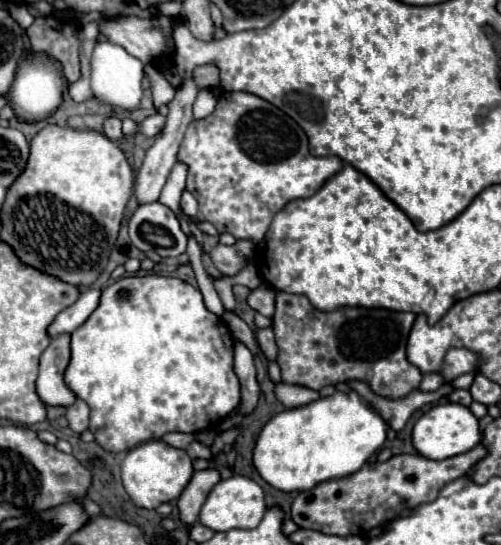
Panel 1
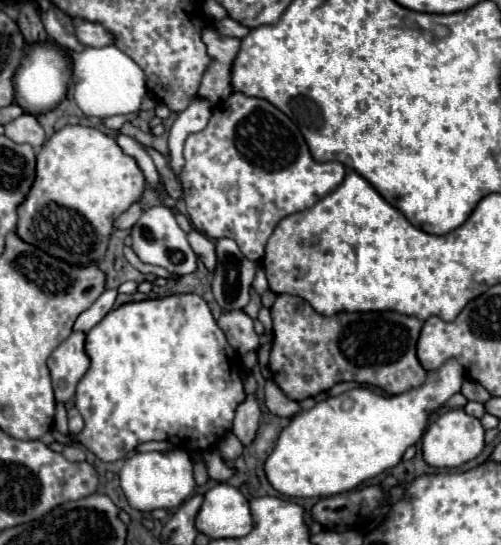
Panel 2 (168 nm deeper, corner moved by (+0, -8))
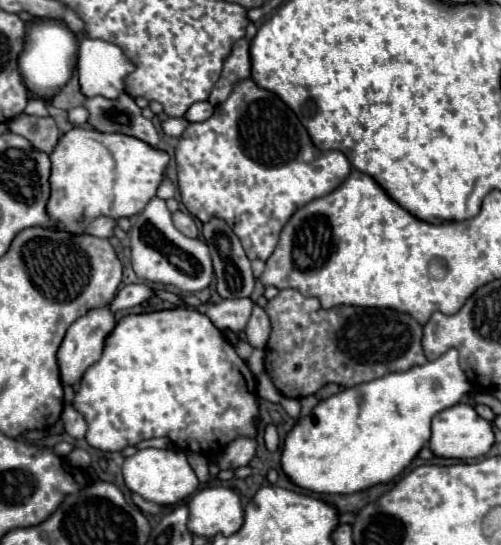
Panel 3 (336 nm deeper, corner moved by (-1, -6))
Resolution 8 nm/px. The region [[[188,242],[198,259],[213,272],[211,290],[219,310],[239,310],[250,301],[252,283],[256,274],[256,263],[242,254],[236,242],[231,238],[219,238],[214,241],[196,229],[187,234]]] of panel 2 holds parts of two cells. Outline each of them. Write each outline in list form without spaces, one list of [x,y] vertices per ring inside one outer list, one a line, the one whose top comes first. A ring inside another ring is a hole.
[[[196,229],[191,230],[187,234],[188,242],[193,252],[197,254],[198,259],[206,266],[207,270],[213,272],[217,265],[217,257],[215,255],[214,240],[202,234]]]
[[[231,238],[214,241],[217,265],[211,290],[219,310],[239,310],[250,301],[256,263],[242,254]]]

